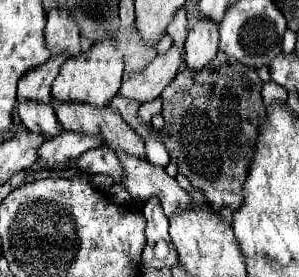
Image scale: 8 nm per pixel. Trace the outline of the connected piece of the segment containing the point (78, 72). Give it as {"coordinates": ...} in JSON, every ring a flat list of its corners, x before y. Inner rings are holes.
{"coordinates":[[102,40,94,44,88,52,74,60,66,60,58,78,52,84,52,100,54,102,84,102,92,106,108,106,110,100,118,94,122,84,122,52,116,48,114,42]]}

